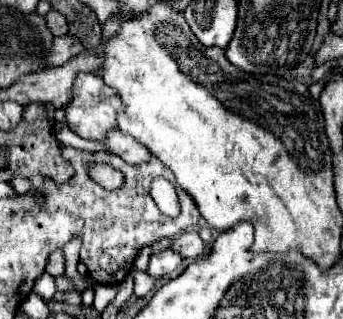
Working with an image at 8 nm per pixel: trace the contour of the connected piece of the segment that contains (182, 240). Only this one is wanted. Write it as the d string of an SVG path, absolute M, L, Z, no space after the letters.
M184 232L172 240L170 250L178 252L184 260L196 260L204 252L204 242L200 240L198 232Z

